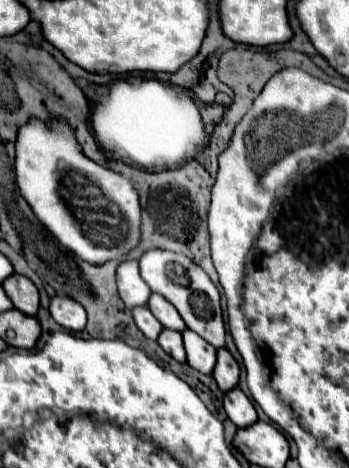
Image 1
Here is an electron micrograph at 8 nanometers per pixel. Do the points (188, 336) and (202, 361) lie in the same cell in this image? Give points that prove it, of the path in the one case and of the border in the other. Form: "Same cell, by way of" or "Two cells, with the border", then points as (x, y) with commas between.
Same cell, by way of (195, 351)

